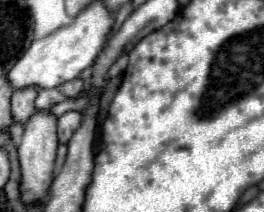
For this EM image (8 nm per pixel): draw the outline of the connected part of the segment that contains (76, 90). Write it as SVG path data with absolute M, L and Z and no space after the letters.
M74 78L74 80L62 84L62 92L64 92L68 98L76 98L76 96L84 90L84 84L86 84L86 82L84 82L82 78Z

